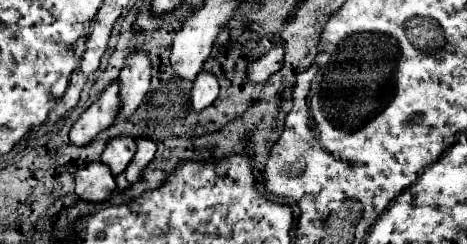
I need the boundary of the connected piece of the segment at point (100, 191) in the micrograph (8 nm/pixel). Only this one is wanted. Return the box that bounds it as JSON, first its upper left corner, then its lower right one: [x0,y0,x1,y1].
[76,162,114,202]

